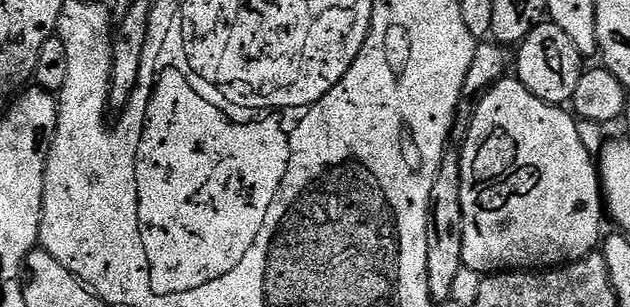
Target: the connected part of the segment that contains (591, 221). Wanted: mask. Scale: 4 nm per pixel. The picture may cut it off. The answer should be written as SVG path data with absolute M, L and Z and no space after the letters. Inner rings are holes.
M505 77L498 80L493 86L488 88L483 95L479 96L478 102L475 104L476 112L472 115L472 124L468 127L468 136L464 139L464 147L459 148L460 152L460 168L462 169L462 217L464 218L464 240L462 241L462 257L464 258L464 266L470 270L480 273L481 276L487 277L493 273L507 273L509 271L523 271L525 269L551 269L561 266L565 263L577 263L582 257L593 254L601 246L602 234L600 235L600 215L602 219L602 192L600 190L600 176L598 174L597 164L594 162L594 155L588 152L588 147L584 144L584 139L580 136L580 131L576 128L577 120L573 118L567 111L564 112L563 106L555 103L547 103L538 97L534 97L534 93L530 93L530 89L526 89L526 85L522 85L519 79L515 77Z

